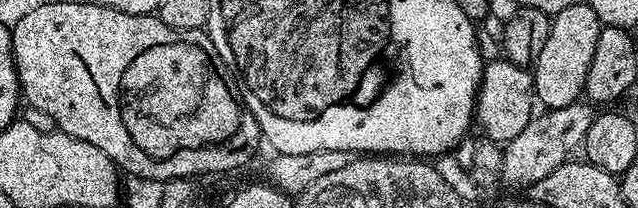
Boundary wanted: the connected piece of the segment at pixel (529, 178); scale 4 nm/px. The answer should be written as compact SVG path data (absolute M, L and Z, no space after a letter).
M578 101L566 107L550 107L540 113L534 114L519 135L504 144L501 152L500 178L513 187L528 189L535 181L543 181L547 173L555 173L559 165L570 162L572 155L569 154L585 142L595 111L588 102Z

